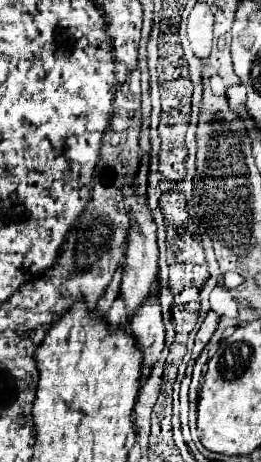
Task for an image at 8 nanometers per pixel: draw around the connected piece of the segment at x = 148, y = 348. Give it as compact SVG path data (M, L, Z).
M156 289L134 311L128 329L134 335L140 351L144 353L144 367L152 367L164 349L164 323Z

